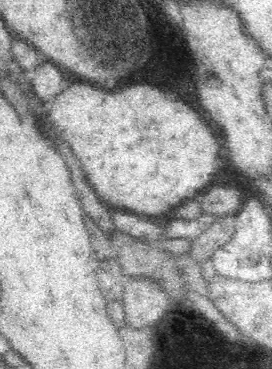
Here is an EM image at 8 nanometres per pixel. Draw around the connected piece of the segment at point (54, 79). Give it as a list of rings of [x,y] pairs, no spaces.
[[[47,60],[35,68],[36,75],[32,82],[33,94],[46,102],[47,106],[55,96],[71,84],[68,79],[64,78],[60,69]]]

